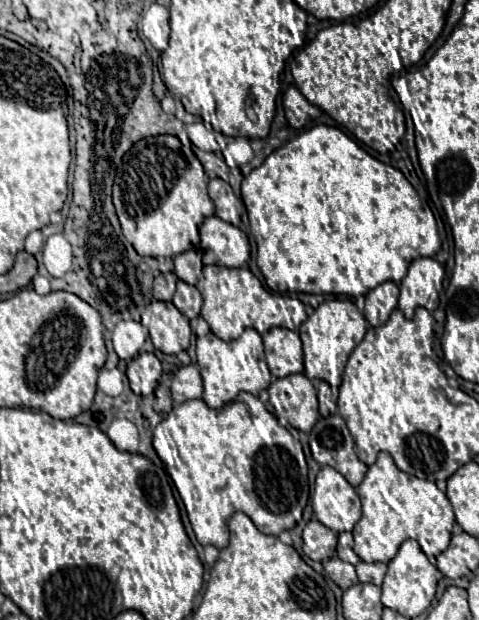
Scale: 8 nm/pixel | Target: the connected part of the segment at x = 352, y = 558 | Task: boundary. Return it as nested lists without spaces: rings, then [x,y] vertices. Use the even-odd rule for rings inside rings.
[[[339,533],[337,557],[343,559],[343,561],[347,561],[347,563],[351,563],[351,565],[357,565],[359,563],[359,557],[353,551],[353,535],[351,533]]]

